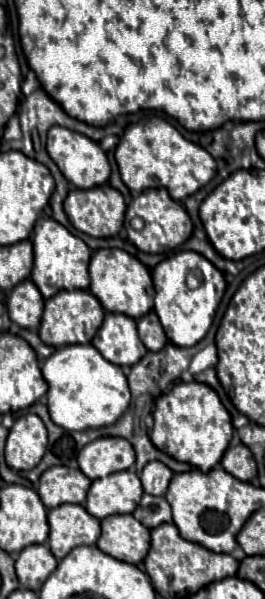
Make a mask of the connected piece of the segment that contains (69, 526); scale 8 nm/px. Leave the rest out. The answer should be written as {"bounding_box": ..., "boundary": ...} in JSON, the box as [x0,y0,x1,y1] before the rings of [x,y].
{"bounding_box":[48,505,100,561],"boundary":[[[60,505],[48,513],[50,551],[60,561],[74,547],[96,545],[100,537],[100,521],[82,505]]]}

